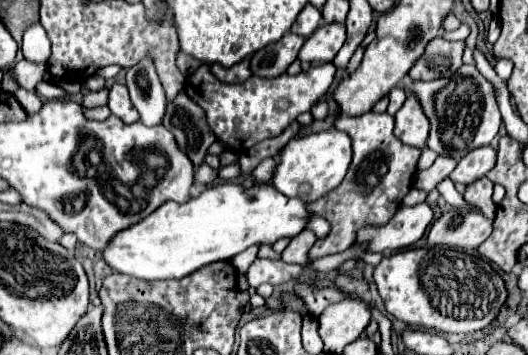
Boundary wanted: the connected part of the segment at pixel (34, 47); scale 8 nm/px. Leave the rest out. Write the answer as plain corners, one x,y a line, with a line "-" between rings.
40,23
30,25
22,37
22,53
26,59
46,63
50,57
50,39

